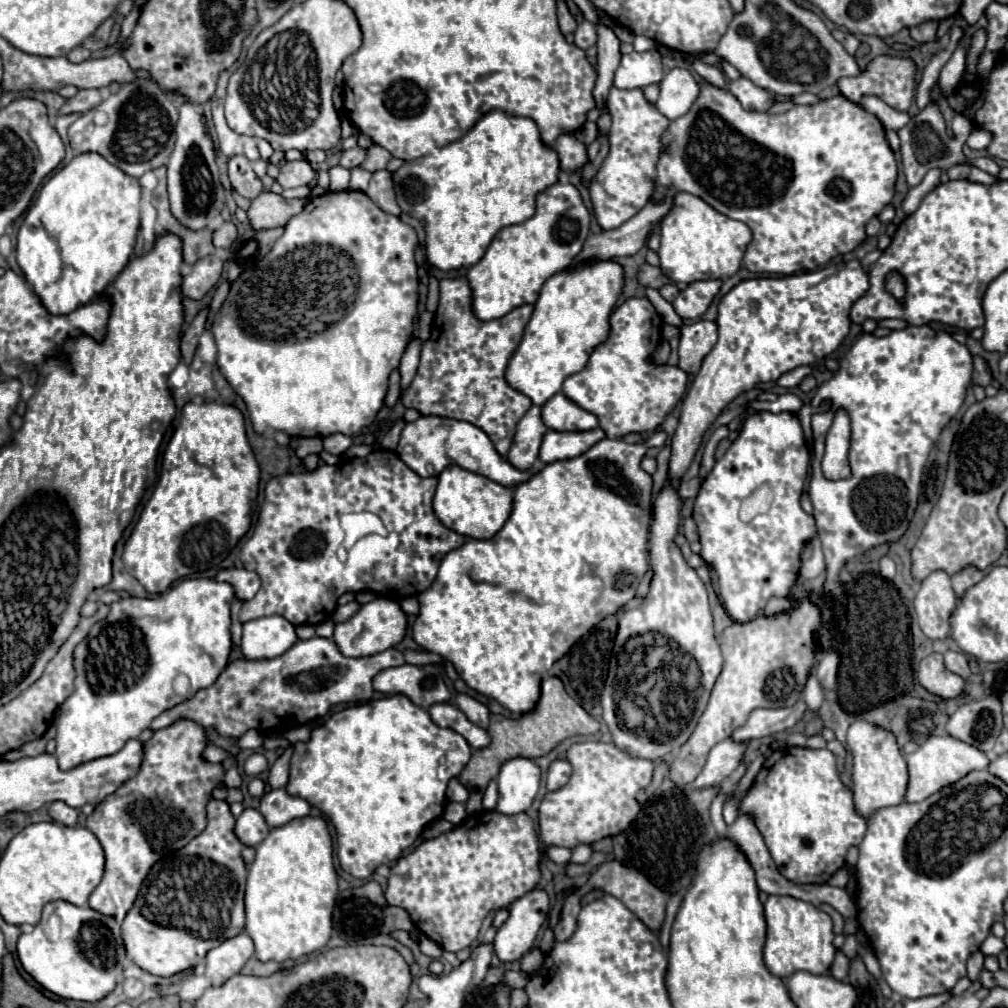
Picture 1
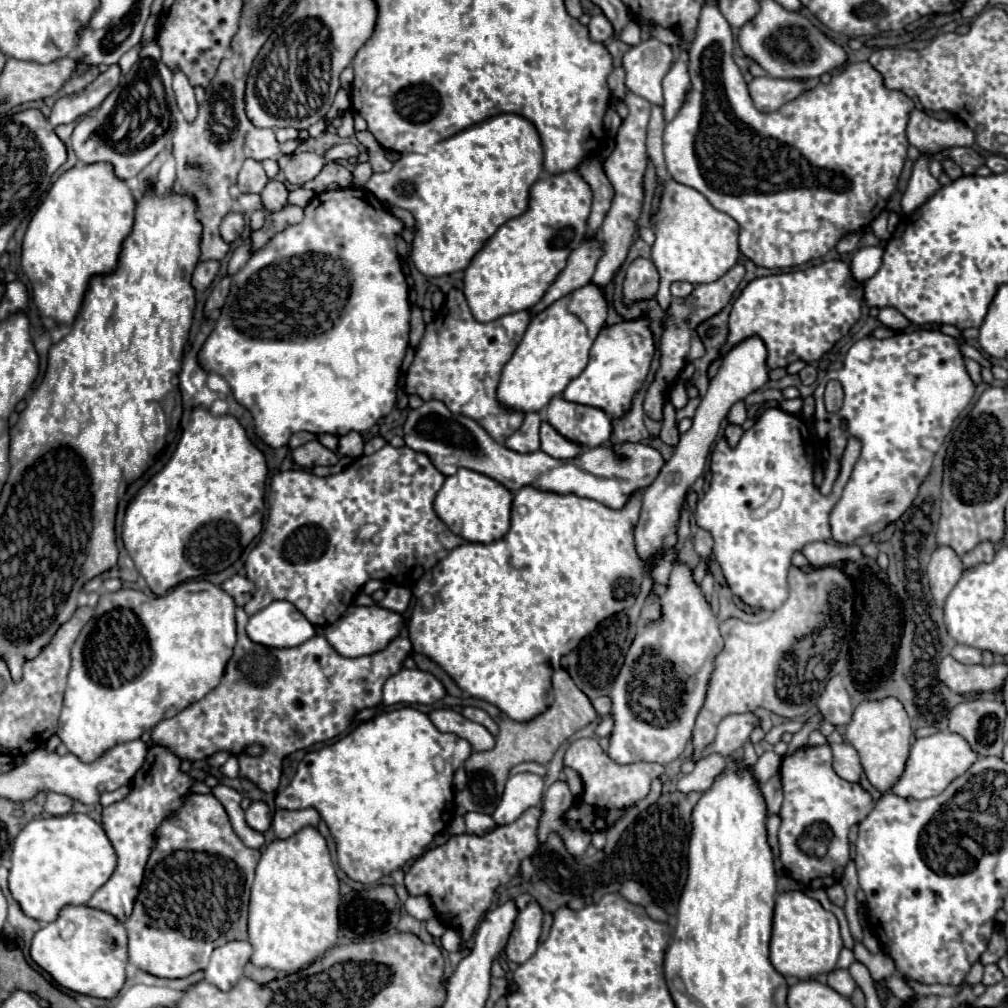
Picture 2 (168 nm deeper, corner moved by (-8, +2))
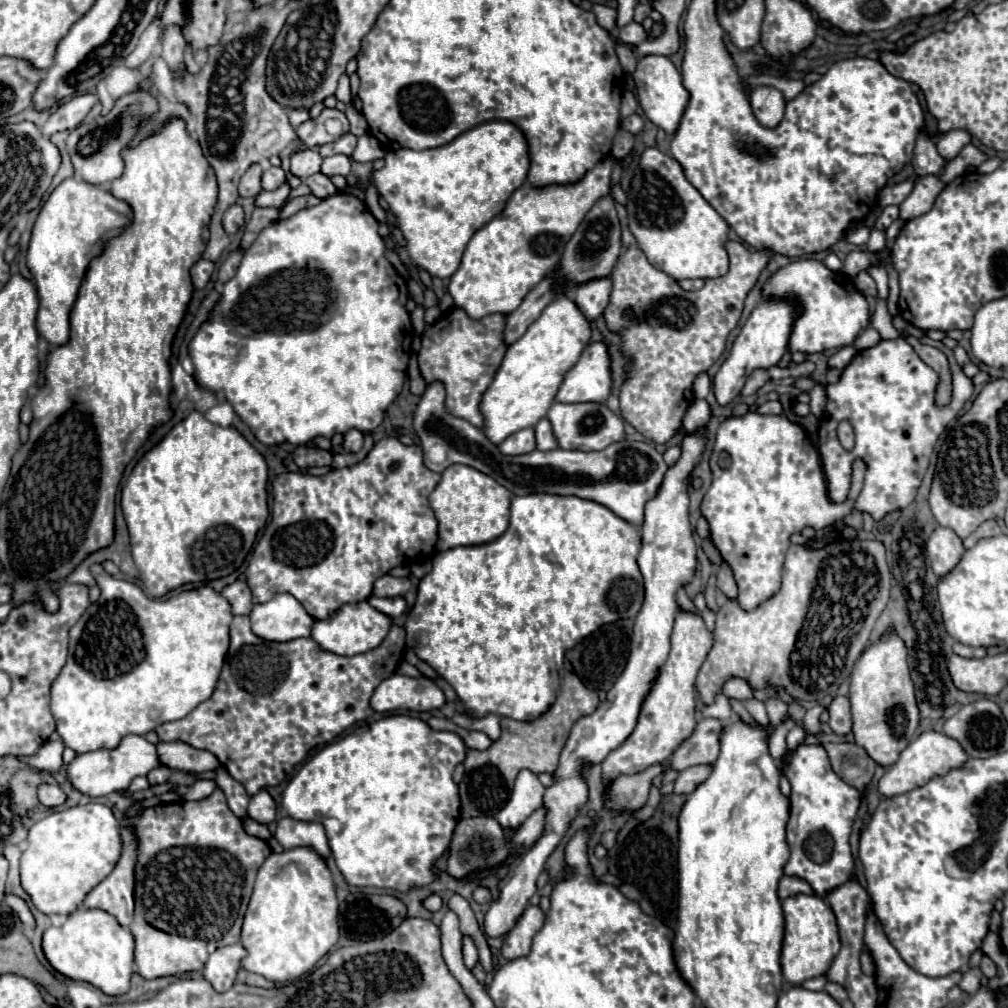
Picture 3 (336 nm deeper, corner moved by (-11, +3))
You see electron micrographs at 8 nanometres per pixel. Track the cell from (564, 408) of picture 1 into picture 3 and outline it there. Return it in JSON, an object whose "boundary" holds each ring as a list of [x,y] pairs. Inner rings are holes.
{"boundary":[[[554,402],[548,410],[548,420],[552,432],[562,450],[604,450],[606,446],[624,438],[624,420],[616,416],[608,406],[588,402],[588,404],[560,404]]]}

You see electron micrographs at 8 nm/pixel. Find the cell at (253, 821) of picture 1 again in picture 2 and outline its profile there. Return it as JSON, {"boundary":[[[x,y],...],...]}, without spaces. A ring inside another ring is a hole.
{"boundary":[[[255,801],[251,803],[251,807],[245,811],[245,819],[247,819],[247,825],[259,833],[265,833],[269,827],[271,827],[271,809],[261,803],[261,801]]]}

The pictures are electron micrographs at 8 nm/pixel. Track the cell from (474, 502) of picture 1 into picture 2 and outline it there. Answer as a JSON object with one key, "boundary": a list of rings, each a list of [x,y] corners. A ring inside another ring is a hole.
{"boundary":[[[461,467],[455,475],[445,477],[445,483],[435,497],[435,511],[443,523],[447,523],[447,527],[465,541],[491,543],[509,531],[511,503],[513,493],[507,491],[507,487],[503,487],[499,481]]]}

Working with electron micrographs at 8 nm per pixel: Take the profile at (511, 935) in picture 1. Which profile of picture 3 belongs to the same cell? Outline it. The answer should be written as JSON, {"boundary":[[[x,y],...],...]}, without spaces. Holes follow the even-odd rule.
{"boundary":[[[532,904],[526,906],[522,916],[516,920],[514,928],[502,940],[502,956],[506,960],[526,956],[530,952],[534,934],[542,928],[542,922],[544,922],[544,912],[540,910],[540,906]]]}

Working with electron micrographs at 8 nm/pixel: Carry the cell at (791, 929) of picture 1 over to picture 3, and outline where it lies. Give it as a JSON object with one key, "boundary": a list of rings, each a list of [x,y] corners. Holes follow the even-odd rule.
{"boundary":[[[796,894],[782,900],[782,910],[784,910],[784,922],[786,922],[784,946],[782,946],[782,958],[780,958],[784,978],[790,984],[802,984],[804,980],[826,974],[834,956],[840,950],[838,926],[836,926],[836,916],[832,908],[818,896]]]}

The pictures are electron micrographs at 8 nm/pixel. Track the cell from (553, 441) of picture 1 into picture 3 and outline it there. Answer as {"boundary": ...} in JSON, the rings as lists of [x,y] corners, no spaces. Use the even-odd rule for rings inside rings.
{"boundary":[[[542,418],[534,426],[534,432],[536,432],[536,448],[538,450],[554,450],[554,448],[558,448],[558,442],[554,442],[554,434],[550,430],[548,418]]]}

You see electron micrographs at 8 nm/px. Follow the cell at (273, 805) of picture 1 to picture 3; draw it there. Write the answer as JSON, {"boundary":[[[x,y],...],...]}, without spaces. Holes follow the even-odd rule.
{"boundary":[[[282,818],[278,822],[274,838],[286,850],[308,846],[316,854],[320,854],[324,860],[330,858],[330,846],[326,842],[326,832],[322,830],[322,824],[318,822],[294,822],[292,818]]]}

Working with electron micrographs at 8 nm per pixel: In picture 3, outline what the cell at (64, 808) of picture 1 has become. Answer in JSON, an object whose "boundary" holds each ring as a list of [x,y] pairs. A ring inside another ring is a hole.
{"boundary":[[[40,784],[40,786],[38,786],[38,800],[40,800],[44,806],[54,808],[54,806],[64,804],[66,794],[60,790],[58,784]]]}

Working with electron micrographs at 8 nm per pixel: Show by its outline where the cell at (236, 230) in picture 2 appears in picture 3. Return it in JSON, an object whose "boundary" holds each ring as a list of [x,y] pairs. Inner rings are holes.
{"boundary":[[[238,204],[230,206],[230,208],[224,212],[224,222],[222,222],[222,224],[224,224],[226,234],[236,234],[238,228],[244,226],[244,210],[242,210],[242,206],[238,206]]]}

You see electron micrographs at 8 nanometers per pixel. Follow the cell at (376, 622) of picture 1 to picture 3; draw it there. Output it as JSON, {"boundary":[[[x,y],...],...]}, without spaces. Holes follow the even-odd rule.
{"boundary":[[[366,600],[356,604],[346,604],[334,614],[330,614],[326,620],[314,620],[312,624],[312,640],[326,652],[340,654],[340,656],[354,656],[362,654],[366,650],[372,650],[386,638],[386,630],[390,630],[390,618],[376,608],[372,608]]]}

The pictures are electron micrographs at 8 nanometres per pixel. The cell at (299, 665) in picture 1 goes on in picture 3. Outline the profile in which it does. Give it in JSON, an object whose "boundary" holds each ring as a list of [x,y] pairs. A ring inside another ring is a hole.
{"boundary":[[[234,616],[230,624],[228,658],[214,694],[206,702],[198,704],[188,716],[160,724],[156,734],[164,742],[180,740],[190,742],[194,748],[210,750],[228,770],[228,774],[244,786],[248,796],[252,796],[262,788],[278,786],[282,780],[286,780],[292,768],[300,764],[314,746],[328,744],[354,724],[370,718],[374,712],[368,700],[376,686],[396,672],[404,656],[404,644],[404,628],[392,626],[380,646],[348,658],[320,650],[312,638],[298,638],[290,642],[262,640],[250,630],[248,616]]]}

